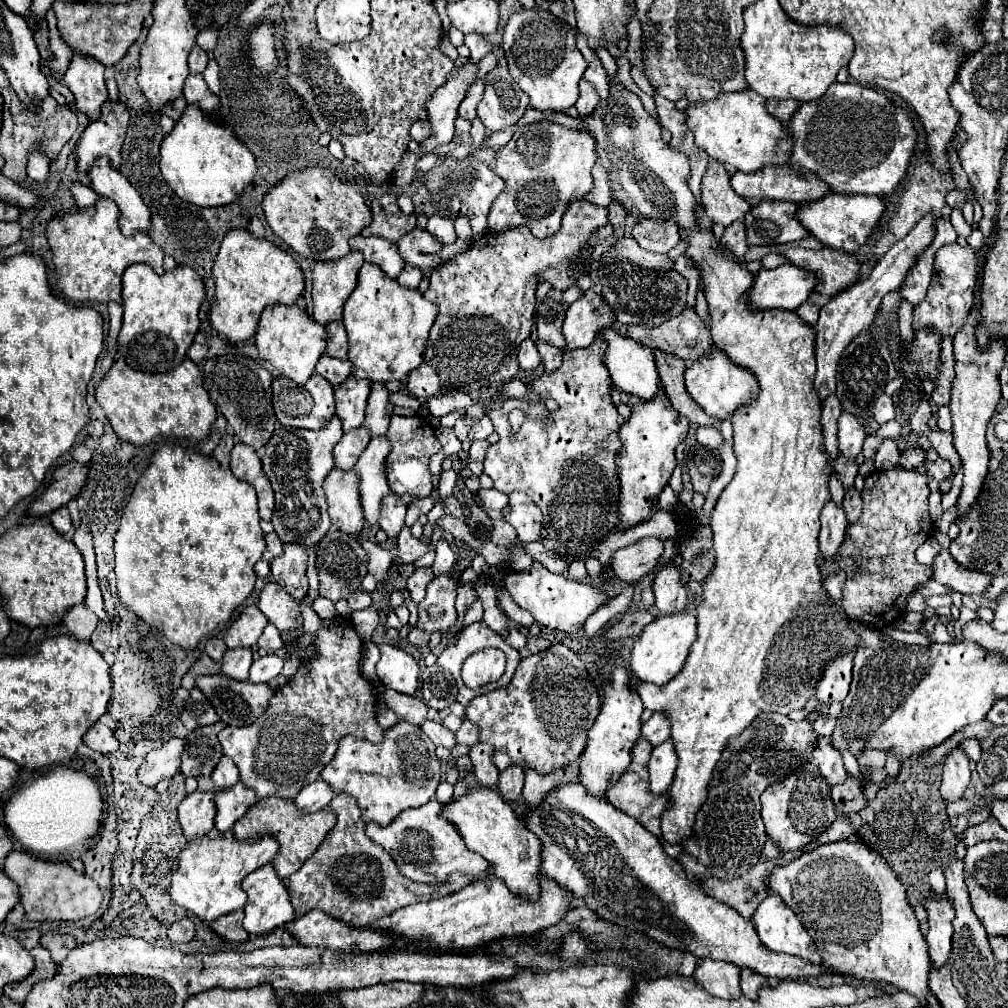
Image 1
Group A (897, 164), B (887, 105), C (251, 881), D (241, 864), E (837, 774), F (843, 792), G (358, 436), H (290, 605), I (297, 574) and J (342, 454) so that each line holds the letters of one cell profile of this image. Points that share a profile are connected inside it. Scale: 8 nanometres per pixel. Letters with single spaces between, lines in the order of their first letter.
A B
C
D
E
F
G J
H
I

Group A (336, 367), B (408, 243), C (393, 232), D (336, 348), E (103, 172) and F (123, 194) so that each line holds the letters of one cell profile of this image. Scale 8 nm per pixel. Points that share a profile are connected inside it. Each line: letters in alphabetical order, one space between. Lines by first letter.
A
B
C
D
E F

